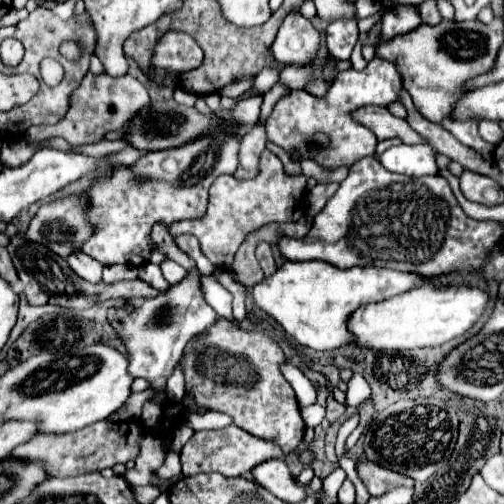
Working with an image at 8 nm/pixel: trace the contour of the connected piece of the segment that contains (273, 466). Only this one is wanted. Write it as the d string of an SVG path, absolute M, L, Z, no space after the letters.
M266 461L266 465L258 465L258 469L252 471L252 477L258 481L258 485L286 503L298 503L304 499L302 487L296 483L284 461Z

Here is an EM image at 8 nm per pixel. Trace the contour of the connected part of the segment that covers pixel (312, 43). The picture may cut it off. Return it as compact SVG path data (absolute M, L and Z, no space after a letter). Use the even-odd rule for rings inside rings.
M290 11L272 43L272 55L282 65L310 65L318 57L320 33L302 17L300 11Z

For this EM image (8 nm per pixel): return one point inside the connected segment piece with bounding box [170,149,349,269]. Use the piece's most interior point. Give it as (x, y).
(237, 207)

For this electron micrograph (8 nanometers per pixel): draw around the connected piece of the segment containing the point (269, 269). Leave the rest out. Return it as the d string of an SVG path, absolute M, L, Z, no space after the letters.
M258 241L256 243L256 259L264 271L264 277L270 277L278 267L276 267L276 261L274 261L274 255L272 255L272 247L264 241Z

